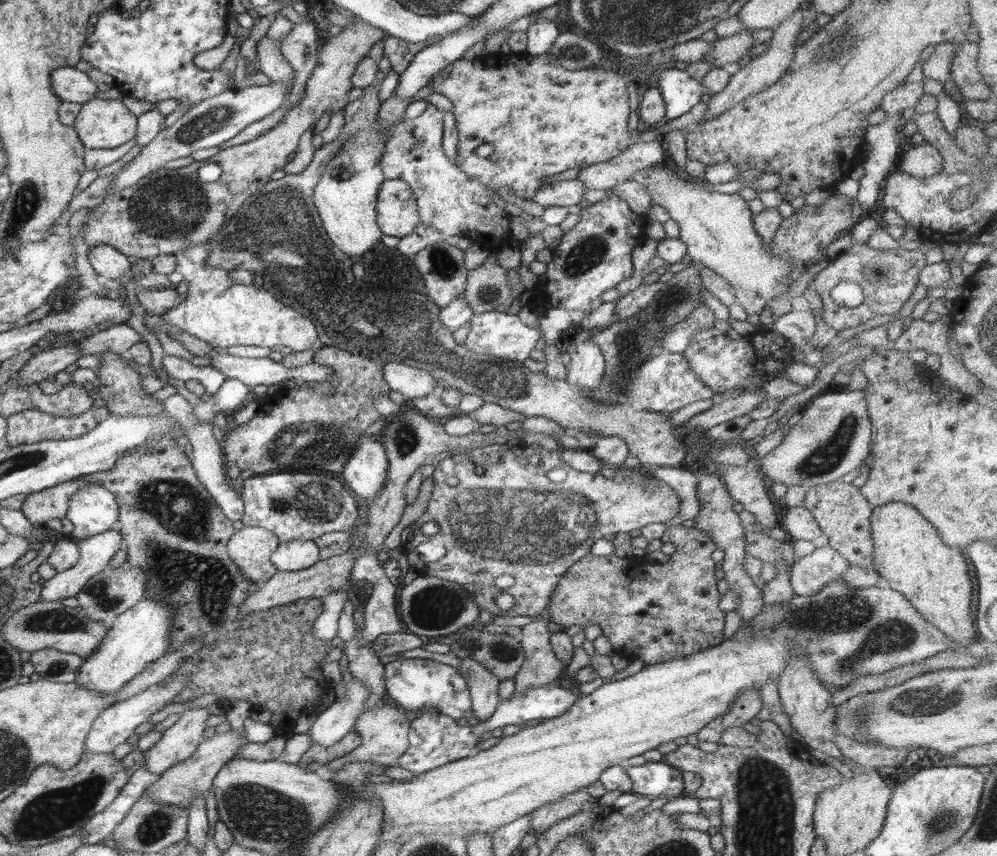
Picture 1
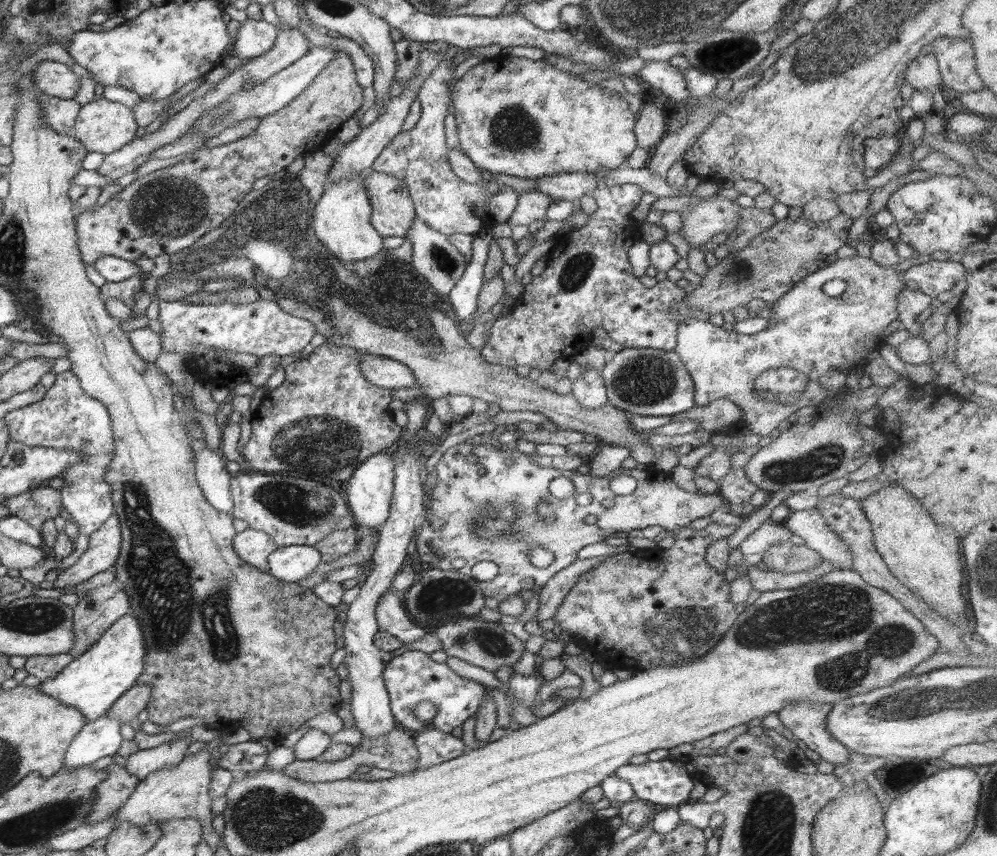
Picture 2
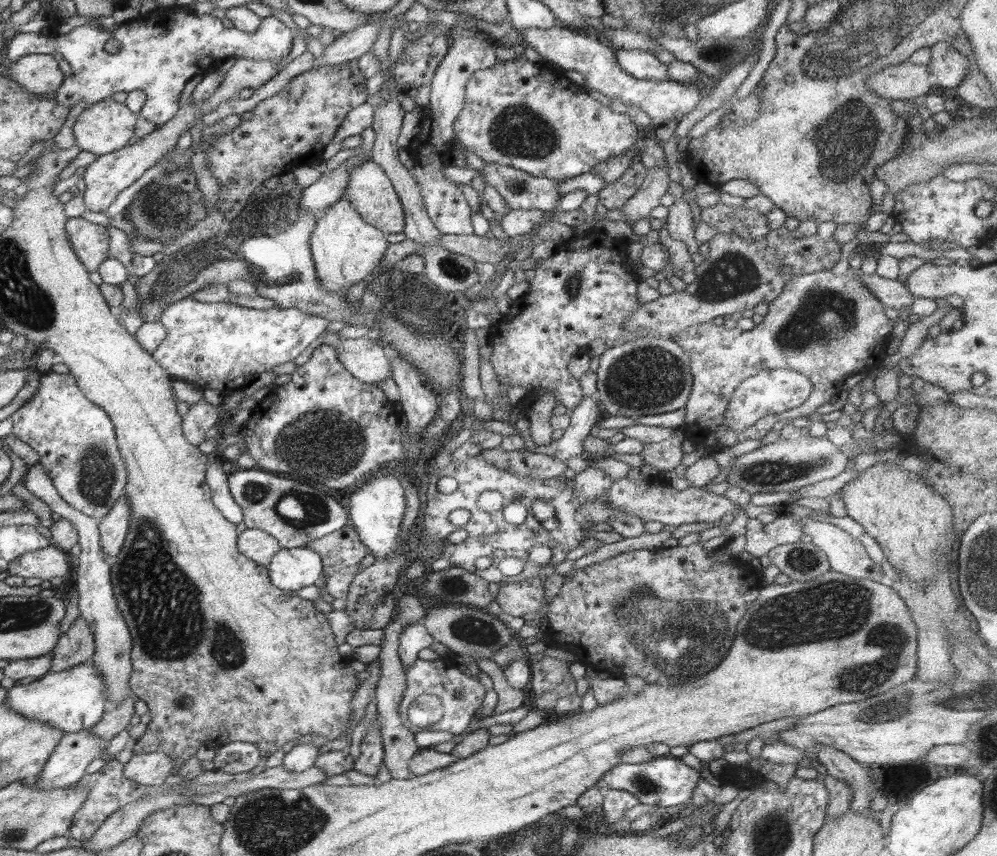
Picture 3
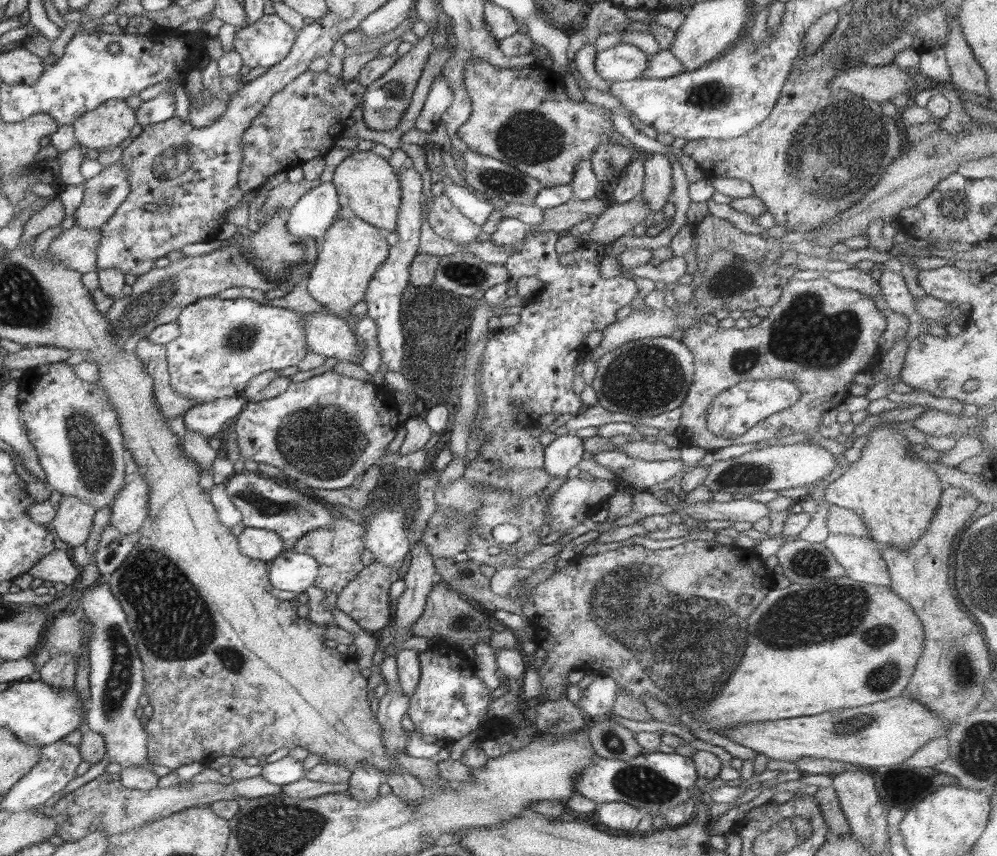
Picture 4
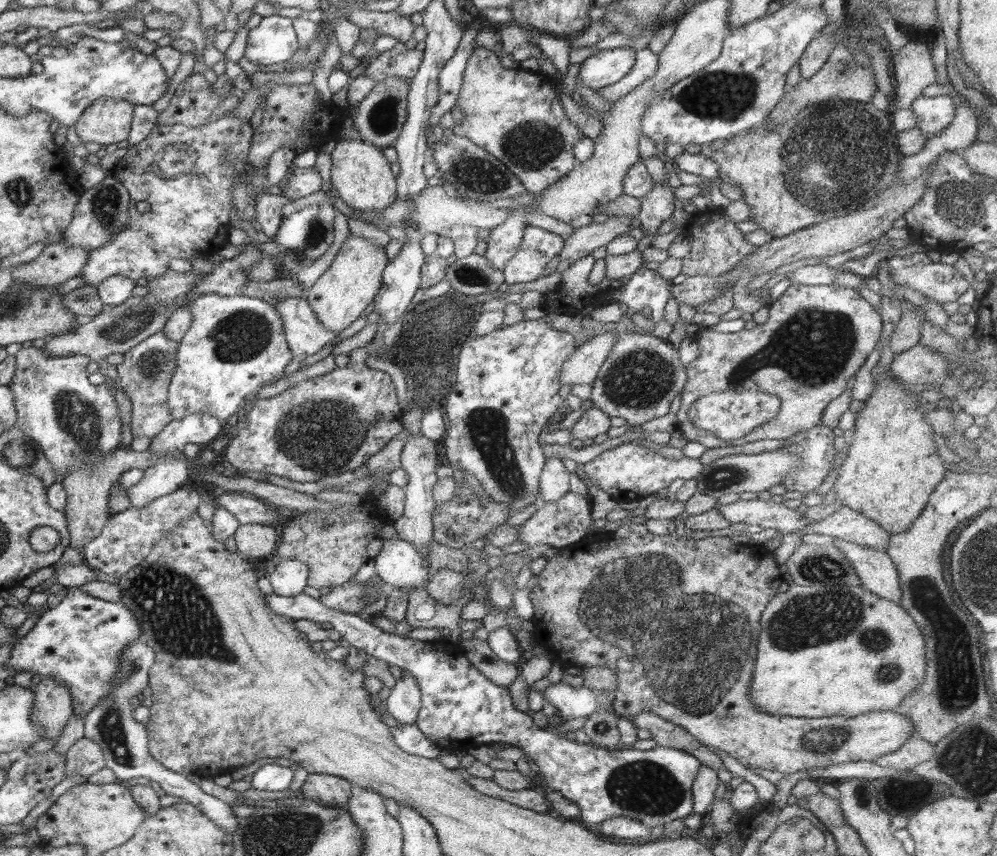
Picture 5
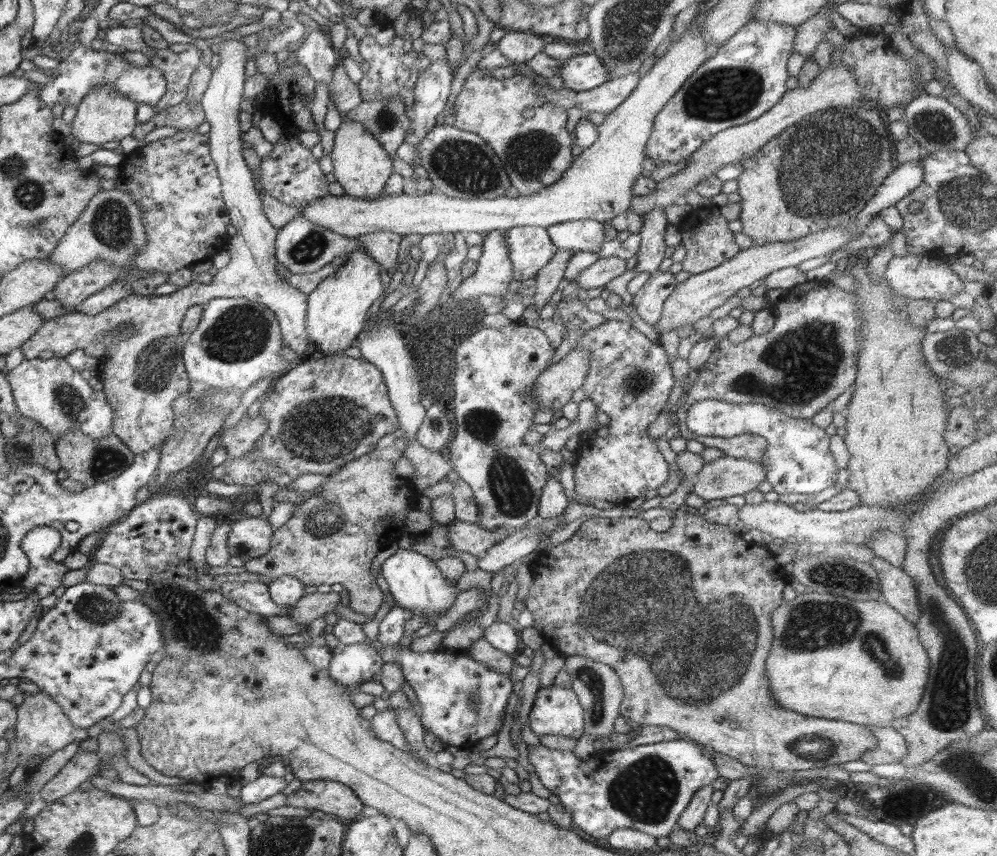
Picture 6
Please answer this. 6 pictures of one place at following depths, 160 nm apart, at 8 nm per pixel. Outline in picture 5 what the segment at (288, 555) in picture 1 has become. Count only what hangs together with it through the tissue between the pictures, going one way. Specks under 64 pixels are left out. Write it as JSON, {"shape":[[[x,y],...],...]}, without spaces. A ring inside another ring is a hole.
{"shape":[[[290,559],[281,563],[267,575],[274,594],[278,596],[296,596],[303,593],[308,580],[309,568],[301,561]]]}

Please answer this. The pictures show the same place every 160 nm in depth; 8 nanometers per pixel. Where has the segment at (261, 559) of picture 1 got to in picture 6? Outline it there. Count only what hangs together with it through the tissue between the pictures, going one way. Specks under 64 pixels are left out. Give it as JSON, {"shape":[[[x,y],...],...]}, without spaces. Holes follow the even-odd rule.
{"shape":[[[240,516],[240,520],[232,522],[228,532],[229,553],[244,562],[262,557],[271,548],[274,531],[267,520],[258,516]]]}

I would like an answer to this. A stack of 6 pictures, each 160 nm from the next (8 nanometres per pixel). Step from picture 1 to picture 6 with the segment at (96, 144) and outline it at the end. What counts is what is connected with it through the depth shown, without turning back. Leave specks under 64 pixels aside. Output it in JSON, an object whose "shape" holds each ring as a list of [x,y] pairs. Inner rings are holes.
{"shape":[[[108,85],[94,87],[87,96],[84,96],[82,102],[77,104],[77,113],[69,124],[71,134],[74,134],[74,138],[77,138],[79,142],[88,144],[102,145],[104,142],[112,142],[112,140],[121,141],[126,136],[130,137],[130,134],[135,132],[134,128],[137,128],[136,108],[139,108],[136,101],[116,89]]]}

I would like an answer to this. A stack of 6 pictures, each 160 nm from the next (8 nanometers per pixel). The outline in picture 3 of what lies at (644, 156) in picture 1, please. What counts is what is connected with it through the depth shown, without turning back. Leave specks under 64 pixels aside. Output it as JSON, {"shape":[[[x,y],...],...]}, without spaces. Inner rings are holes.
{"shape":[[[485,163],[481,168],[485,184],[495,188],[510,210],[552,211],[559,204],[555,180],[532,176],[522,169],[500,163]]]}

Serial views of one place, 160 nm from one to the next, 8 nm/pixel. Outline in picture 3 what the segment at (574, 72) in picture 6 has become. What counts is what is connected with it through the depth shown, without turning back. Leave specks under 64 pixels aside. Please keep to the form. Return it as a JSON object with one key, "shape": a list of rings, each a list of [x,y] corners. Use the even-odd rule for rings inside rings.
{"shape":[[[615,50],[620,68],[638,80],[668,80],[668,65],[647,50]]]}

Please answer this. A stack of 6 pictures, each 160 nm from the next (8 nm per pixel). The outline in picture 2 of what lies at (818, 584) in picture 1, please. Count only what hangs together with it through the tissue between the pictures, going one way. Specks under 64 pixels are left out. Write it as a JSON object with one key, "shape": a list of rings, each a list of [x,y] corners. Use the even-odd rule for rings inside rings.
{"shape":[[[821,560],[821,564],[807,570],[806,572],[796,572],[794,574],[784,574],[783,572],[776,572],[770,570],[762,570],[759,569],[757,566],[749,565],[749,569],[747,570],[746,576],[749,576],[750,582],[753,586],[753,592],[761,593],[761,592],[768,592],[768,591],[777,591],[778,589],[793,589],[793,588],[800,588],[800,586],[804,586],[807,582],[812,582],[817,578],[820,578],[823,574],[827,574],[832,569],[841,569],[835,568],[829,560]]]}

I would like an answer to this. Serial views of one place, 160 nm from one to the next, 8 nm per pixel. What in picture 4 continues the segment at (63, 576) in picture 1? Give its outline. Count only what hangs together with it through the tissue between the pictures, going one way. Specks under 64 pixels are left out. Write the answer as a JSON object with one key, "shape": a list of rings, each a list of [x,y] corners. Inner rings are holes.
{"shape":[[[137,474],[126,488],[120,490],[112,504],[109,525],[114,525],[123,535],[140,531],[149,517],[148,482]]]}

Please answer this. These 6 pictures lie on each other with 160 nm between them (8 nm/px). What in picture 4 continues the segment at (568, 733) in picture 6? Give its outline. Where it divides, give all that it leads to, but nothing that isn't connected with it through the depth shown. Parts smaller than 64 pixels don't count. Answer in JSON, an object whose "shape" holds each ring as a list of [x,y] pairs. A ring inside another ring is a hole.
{"shape":[[[598,674],[594,676],[592,684],[582,691],[582,697],[578,700],[578,708],[580,707],[588,719],[604,718],[612,714],[618,688],[612,678]]]}

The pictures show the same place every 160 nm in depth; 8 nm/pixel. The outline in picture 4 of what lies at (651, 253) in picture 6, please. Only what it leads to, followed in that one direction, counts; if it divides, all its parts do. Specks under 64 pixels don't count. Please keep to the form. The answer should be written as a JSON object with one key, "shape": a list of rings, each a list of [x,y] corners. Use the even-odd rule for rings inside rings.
{"shape":[[[655,152],[650,153],[649,158],[643,163],[645,179],[642,197],[653,215],[663,212],[672,193],[672,167],[666,155]]]}

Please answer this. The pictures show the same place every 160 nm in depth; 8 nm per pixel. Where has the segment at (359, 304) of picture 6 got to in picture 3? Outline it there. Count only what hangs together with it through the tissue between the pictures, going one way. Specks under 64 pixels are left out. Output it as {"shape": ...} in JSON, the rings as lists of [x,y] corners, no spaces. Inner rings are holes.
{"shape":[[[346,196],[324,211],[311,233],[310,246],[316,275],[326,292],[347,292],[352,286],[368,279],[382,263],[389,248],[388,235],[367,224],[356,213]]]}

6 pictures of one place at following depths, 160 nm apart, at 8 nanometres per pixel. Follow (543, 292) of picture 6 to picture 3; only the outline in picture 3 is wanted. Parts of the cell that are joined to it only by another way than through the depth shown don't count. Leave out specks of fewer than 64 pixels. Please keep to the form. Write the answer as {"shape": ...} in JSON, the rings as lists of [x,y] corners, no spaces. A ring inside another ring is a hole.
{"shape":[[[665,161],[661,166],[655,166],[647,171],[637,194],[620,208],[620,212],[626,217],[625,223],[633,224],[642,218],[648,218],[650,212],[660,206],[660,198],[667,193],[669,187],[667,170],[667,161]]]}

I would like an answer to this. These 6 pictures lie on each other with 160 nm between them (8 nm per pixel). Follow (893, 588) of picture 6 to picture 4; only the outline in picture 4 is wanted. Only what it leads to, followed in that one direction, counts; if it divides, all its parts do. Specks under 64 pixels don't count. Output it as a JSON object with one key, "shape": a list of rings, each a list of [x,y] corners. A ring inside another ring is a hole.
{"shape":[[[830,533],[823,543],[846,569],[846,577],[866,584],[890,587],[890,571],[882,558],[879,543],[874,539]]]}

